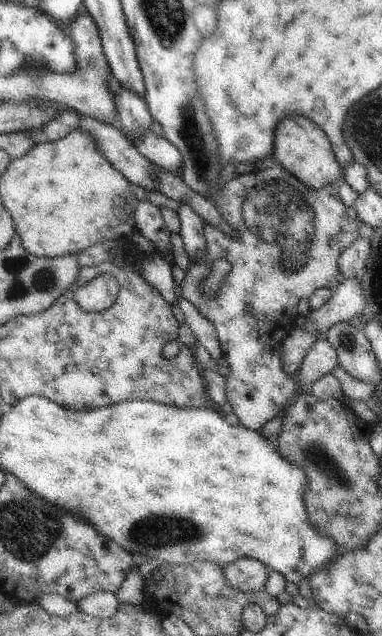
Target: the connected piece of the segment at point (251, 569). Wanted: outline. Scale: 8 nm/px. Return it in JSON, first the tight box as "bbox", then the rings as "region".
{"bbox":[223,558,269,592],"region":[[[241,558],[223,567],[226,580],[231,587],[242,592],[265,590],[269,579],[269,568],[253,558]]]}

